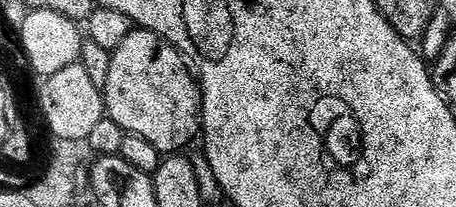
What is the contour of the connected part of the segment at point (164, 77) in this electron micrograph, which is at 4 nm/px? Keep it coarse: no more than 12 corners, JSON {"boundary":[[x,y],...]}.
{"boundary":[[147,29],[110,54],[106,116],[160,155],[201,133],[186,57]]}

